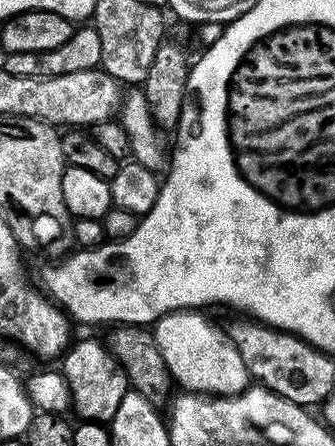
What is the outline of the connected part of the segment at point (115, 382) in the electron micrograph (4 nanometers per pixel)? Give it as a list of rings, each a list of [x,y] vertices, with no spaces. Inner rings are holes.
[[[103,339],[79,340],[69,344],[62,357],[62,371],[72,395],[71,411],[77,412],[81,421],[107,425],[118,414],[118,406],[122,406],[122,398],[130,390],[128,375]]]

